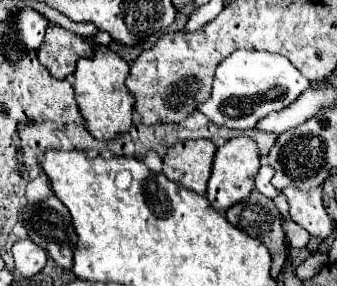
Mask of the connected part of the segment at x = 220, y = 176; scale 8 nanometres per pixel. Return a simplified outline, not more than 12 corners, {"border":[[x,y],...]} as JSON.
{"border":[[253,139],[225,141],[207,181],[209,205],[225,213],[247,199],[261,167]]}

